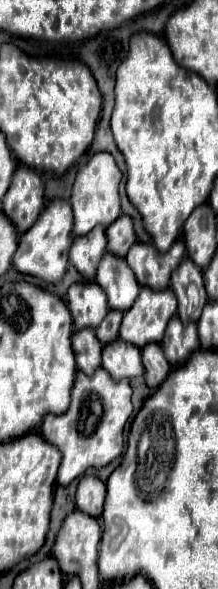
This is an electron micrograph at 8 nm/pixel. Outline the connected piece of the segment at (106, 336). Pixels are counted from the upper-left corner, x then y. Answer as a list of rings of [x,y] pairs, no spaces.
[[[109,310],[107,312],[107,316],[99,324],[99,328],[95,330],[97,338],[101,340],[101,344],[107,344],[107,342],[113,342],[113,340],[119,338],[121,322],[123,322],[123,312],[121,310]]]

